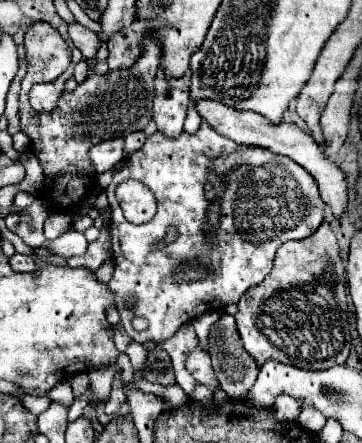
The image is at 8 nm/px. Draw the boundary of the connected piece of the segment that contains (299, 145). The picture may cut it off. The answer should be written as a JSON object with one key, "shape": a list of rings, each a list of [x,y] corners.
{"shape":[[[198,99],[194,103],[198,115],[220,135],[236,141],[238,145],[256,145],[256,147],[266,147],[278,155],[284,155],[284,157],[290,157],[292,161],[296,161],[298,165],[302,165],[308,173],[314,175],[316,183],[318,183],[318,189],[320,189],[320,195],[324,199],[324,203],[328,203],[332,207],[332,213],[336,217],[342,215],[344,211],[344,205],[346,205],[346,175],[334,165],[332,159],[328,159],[318,143],[308,135],[304,133],[300,127],[296,127],[294,123],[280,123],[280,125],[272,125],[268,123],[264,117],[260,115],[254,115],[252,111],[236,111],[232,107],[226,107],[222,105],[220,101],[212,101],[212,99]]]}

